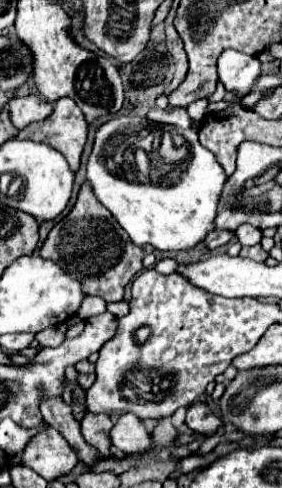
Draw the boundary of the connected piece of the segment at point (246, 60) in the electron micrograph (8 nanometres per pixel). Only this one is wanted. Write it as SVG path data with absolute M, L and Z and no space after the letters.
M226 49L218 59L218 75L220 83L226 87L226 91L234 93L234 101L220 101L210 103L208 113L216 113L222 109L228 109L230 105L236 105L246 93L252 91L260 77L260 61L254 55L246 55L234 49Z

